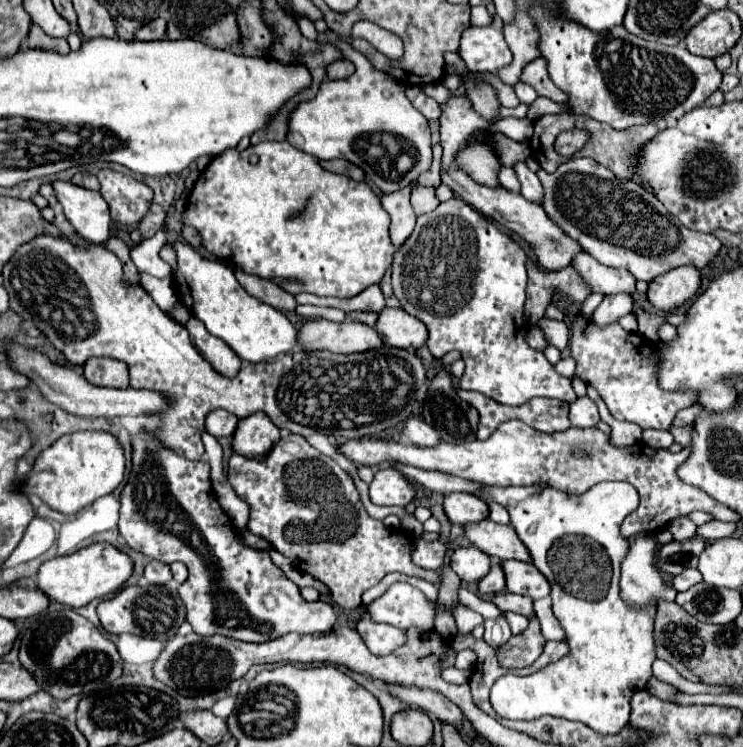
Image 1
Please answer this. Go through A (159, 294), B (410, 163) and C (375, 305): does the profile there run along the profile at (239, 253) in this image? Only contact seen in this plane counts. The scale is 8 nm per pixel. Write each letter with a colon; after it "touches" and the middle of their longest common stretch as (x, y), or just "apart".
A: apart
B: touches (302, 150)
C: touches (336, 296)

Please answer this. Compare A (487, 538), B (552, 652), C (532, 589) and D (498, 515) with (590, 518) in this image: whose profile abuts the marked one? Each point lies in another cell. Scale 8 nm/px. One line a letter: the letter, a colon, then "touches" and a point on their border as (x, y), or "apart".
A: touches (521, 541)
B: touches (549, 662)
C: touches (543, 575)
D: touches (502, 506)

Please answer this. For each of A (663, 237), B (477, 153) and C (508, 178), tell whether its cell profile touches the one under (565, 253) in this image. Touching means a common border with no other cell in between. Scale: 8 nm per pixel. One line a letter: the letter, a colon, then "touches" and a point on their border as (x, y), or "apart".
A: touches (560, 227)
B: touches (473, 178)
C: touches (508, 189)

